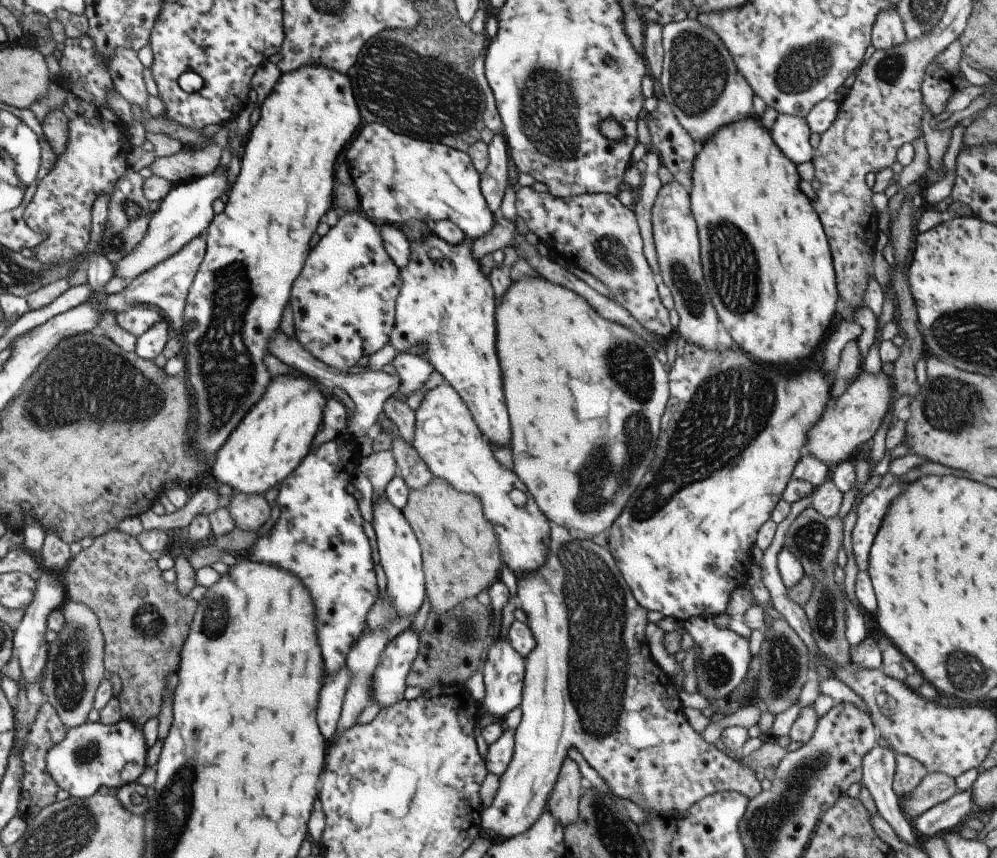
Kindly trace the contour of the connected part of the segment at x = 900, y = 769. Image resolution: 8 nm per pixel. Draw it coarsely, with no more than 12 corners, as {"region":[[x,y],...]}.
{"region":[[894,754],[891,788],[905,798],[921,782],[926,770],[917,760]]}

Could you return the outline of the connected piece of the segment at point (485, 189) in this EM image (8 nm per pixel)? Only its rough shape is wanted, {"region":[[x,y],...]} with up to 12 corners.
{"region":[[503,136],[487,146],[480,191],[491,214],[507,188],[508,152]]}

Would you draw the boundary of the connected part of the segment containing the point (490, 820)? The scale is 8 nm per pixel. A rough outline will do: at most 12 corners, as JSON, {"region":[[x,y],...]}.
{"region":[[549,528],[515,574],[535,638],[496,840],[574,748],[681,814],[755,771],[701,739],[609,552]]}

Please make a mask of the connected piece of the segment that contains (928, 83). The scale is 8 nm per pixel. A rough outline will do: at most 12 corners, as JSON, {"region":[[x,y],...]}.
{"region":[[927,62],[919,94],[932,117],[963,90],[943,65]]}

